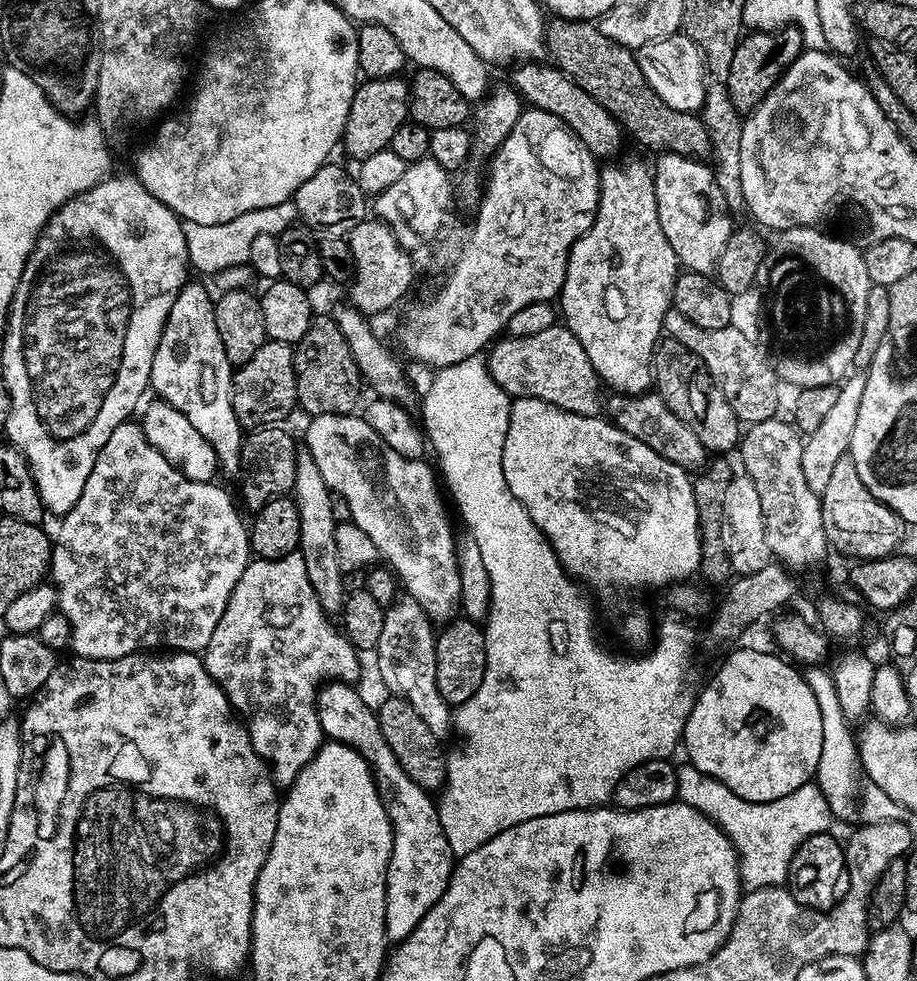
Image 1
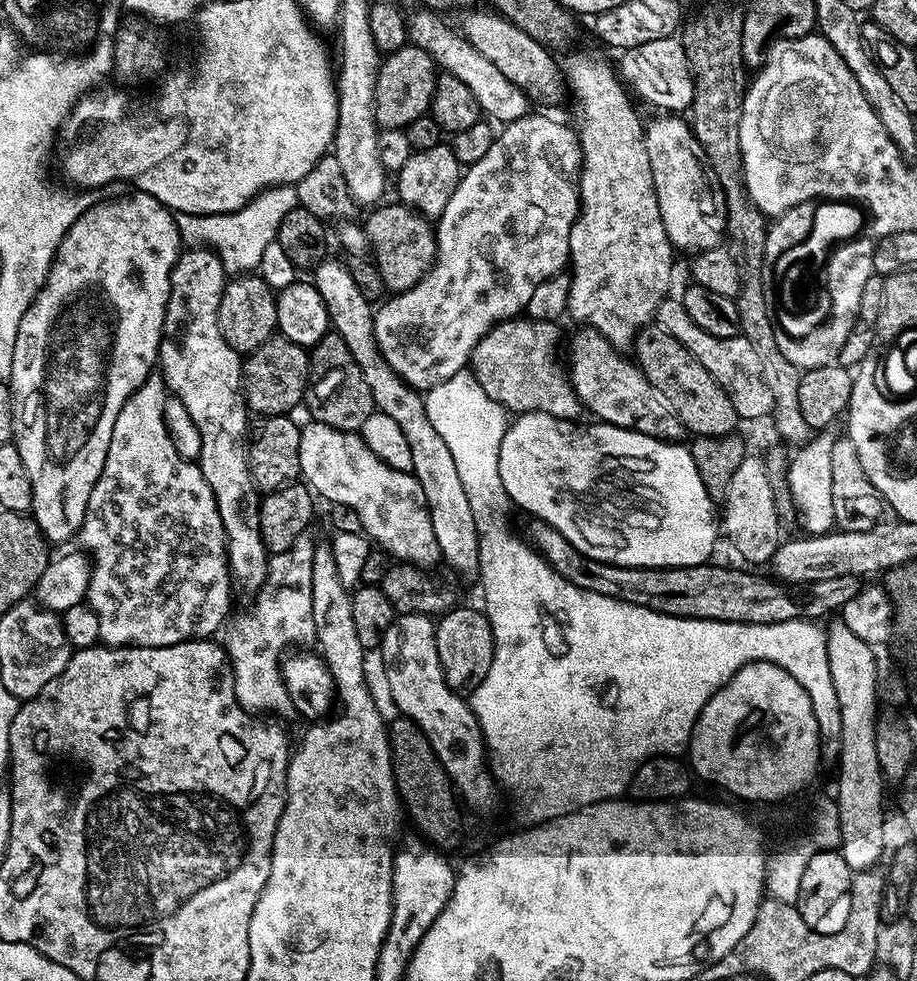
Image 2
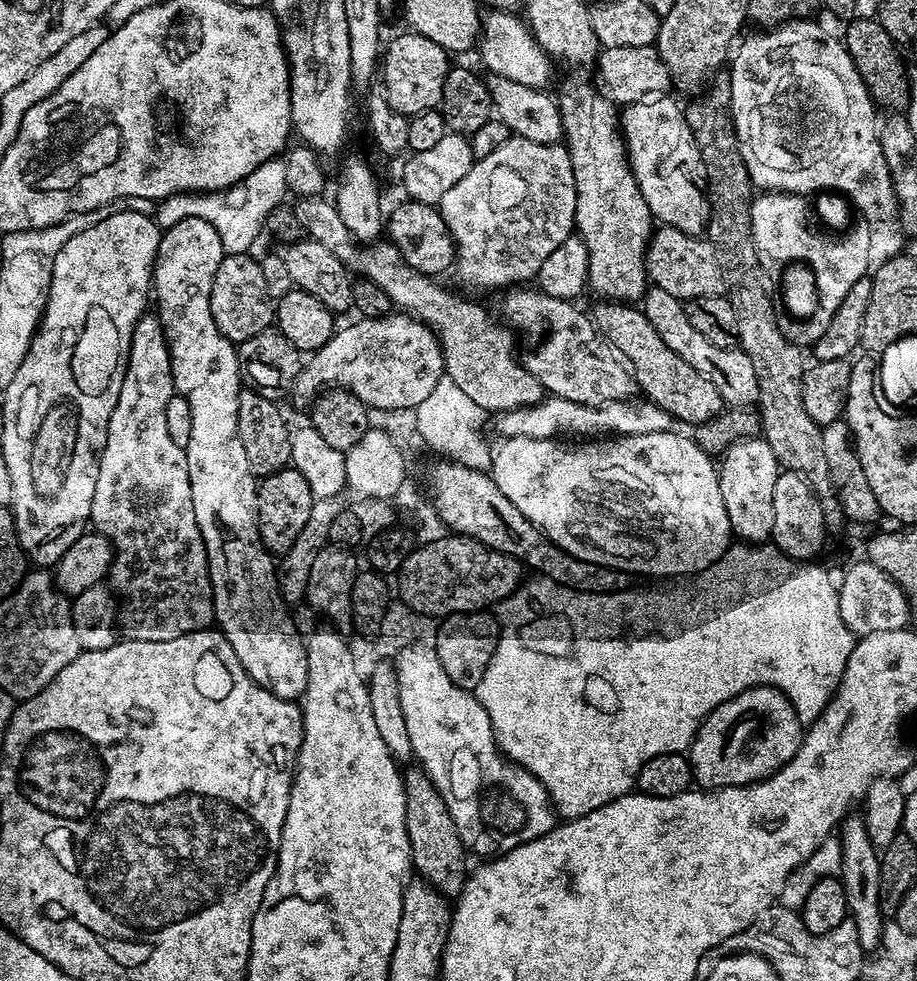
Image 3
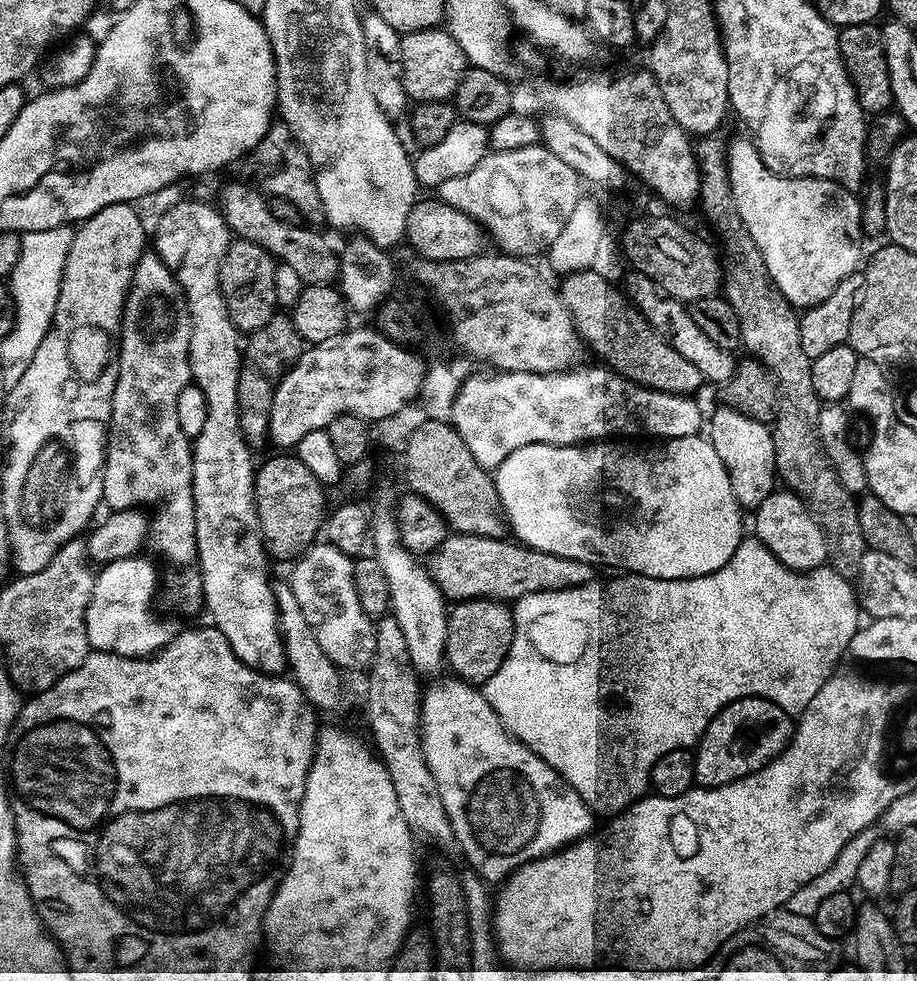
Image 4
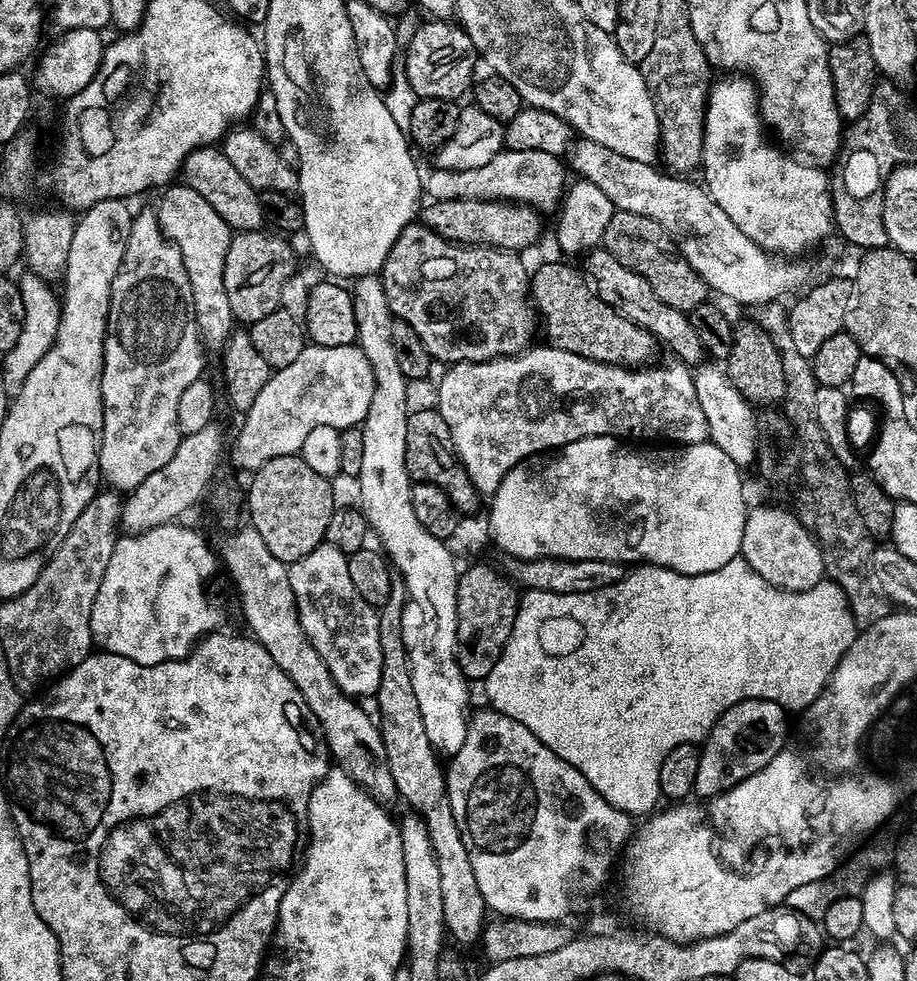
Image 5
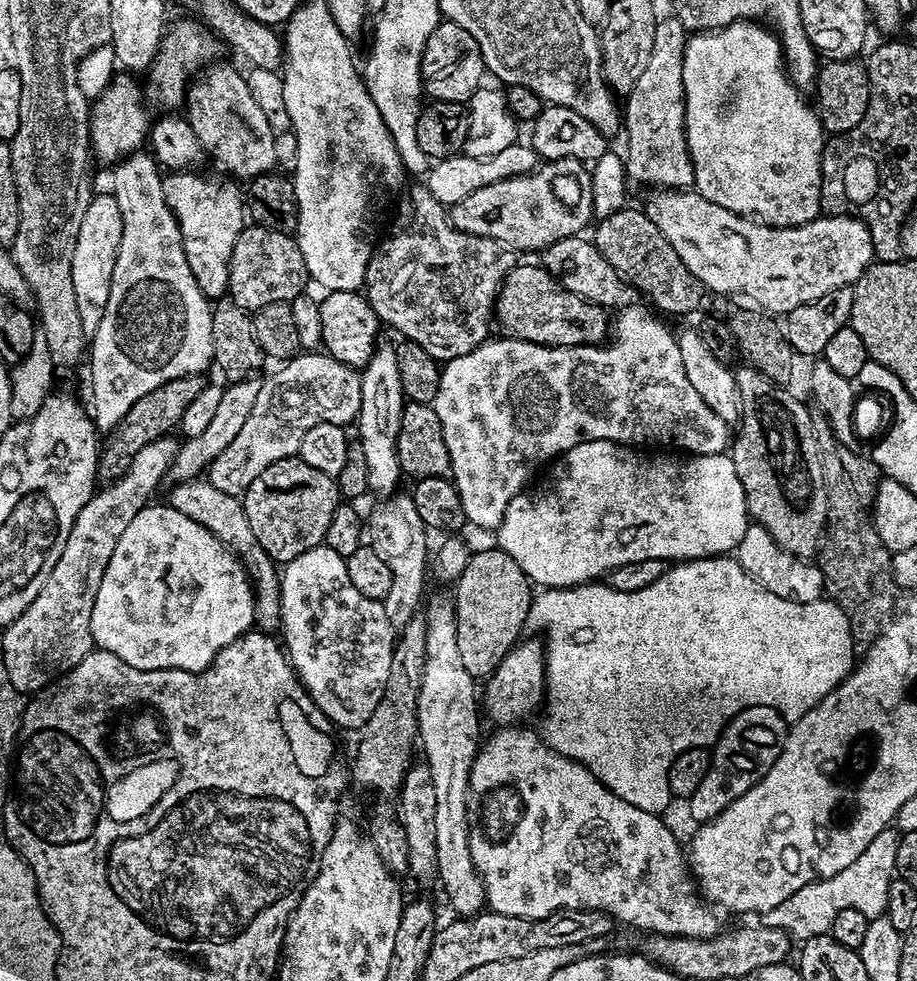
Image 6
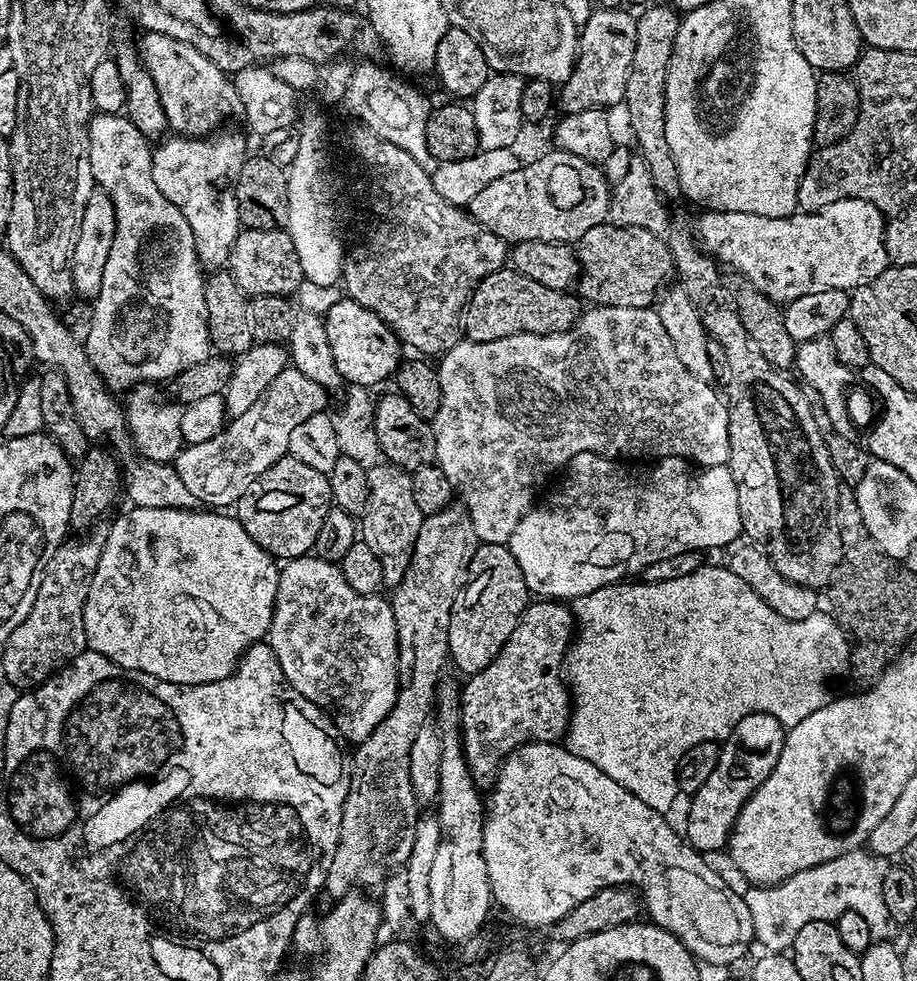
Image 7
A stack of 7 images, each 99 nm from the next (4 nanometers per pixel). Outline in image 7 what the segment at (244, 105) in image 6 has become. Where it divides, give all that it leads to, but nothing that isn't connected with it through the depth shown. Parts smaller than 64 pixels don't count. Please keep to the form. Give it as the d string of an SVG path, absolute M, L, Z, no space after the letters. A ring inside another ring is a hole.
M144 32L141 37L138 55L153 76L165 108L168 128L173 133L189 138L203 138L217 131L216 123L227 112L241 111L240 98L229 73L222 71L210 58L206 58L206 54L166 34Z

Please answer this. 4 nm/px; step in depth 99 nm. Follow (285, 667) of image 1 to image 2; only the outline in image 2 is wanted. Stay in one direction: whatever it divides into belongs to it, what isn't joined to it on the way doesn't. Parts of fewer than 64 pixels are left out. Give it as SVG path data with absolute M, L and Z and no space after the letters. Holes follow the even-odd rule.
M305 534L294 538L290 550L269 555L268 573L255 589L252 605L237 616L235 613L227 625L228 641L223 641L222 647L232 665L232 689L245 712L265 714L289 707L288 691L280 676L282 657L293 646L308 646L315 641L310 574L317 541L310 537Z

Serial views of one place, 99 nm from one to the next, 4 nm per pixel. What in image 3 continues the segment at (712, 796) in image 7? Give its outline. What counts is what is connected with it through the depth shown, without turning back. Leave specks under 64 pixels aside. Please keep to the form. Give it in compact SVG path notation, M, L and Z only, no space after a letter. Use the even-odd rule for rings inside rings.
M747 688L742 694L722 702L700 723L690 749L695 783L704 790L755 784L773 776L798 754L804 740L805 725L778 688Z

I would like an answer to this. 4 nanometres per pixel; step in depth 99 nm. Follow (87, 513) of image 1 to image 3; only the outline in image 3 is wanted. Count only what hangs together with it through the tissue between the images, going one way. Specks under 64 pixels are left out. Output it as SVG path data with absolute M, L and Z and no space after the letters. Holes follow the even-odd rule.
M145 314L134 328L128 369L122 378L122 390L118 394L114 414L110 414L90 521L97 533L108 537L114 549L110 581L113 584L111 587L122 597L122 607L118 612L119 627L127 639L142 642L182 638L182 634L209 627L214 620L208 555L198 530L198 518L194 518L194 498L190 494L188 453L181 444L174 442L174 438L170 438L170 429L166 424L166 410L173 394L168 335L159 315Z

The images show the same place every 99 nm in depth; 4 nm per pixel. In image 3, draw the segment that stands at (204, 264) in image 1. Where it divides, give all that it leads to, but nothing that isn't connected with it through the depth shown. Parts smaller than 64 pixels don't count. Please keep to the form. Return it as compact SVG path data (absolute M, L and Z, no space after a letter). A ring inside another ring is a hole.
M283 159L267 160L258 166L258 170L246 174L246 178L223 192L179 192L167 196L155 205L154 219L161 229L166 229L182 222L182 218L202 218L218 230L225 253L247 253L252 248L251 244L259 238L260 231L265 231L269 214L285 203L289 195L286 168Z

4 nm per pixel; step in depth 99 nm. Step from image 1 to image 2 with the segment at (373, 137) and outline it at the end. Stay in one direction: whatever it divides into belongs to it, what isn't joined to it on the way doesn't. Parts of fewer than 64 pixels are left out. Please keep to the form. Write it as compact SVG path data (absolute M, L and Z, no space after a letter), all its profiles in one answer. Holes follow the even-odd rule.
M405 46L397 52L389 52L381 59L376 75L372 110L381 129L407 128L414 118L425 115L432 107L432 94L438 69L432 56L421 48Z

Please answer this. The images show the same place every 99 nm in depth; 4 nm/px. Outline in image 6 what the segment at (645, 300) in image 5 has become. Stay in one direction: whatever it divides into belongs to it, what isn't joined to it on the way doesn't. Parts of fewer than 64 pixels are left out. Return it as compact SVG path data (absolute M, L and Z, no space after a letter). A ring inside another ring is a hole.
M581 234L562 238L554 242L549 248L543 249L539 253L539 263L556 279L566 290L586 298L591 304L597 304L598 307L605 310L623 310L633 307L637 303L638 293L634 285L618 274L606 258L597 250L595 243L591 239L587 240L587 235Z

